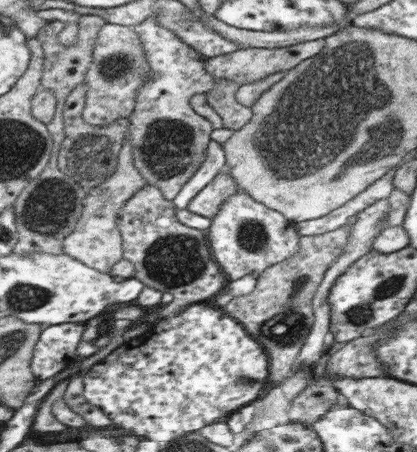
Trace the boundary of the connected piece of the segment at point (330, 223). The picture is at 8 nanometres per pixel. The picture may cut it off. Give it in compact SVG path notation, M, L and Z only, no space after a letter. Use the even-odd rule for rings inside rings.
M399 166L391 168L381 180L377 180L377 184L371 184L365 192L357 194L355 200L349 200L341 208L329 212L329 216L321 216L317 220L307 220L307 222L293 224L297 234L301 234L301 238L309 238L309 236L321 236L321 234L327 234L327 232L335 232L339 228L347 228L347 220L351 216L357 216L361 210L365 210L367 206L371 206L373 202L377 202L381 198L389 198L391 190L393 190L391 178L393 178L397 168Z

